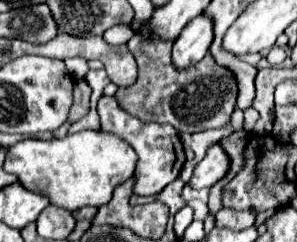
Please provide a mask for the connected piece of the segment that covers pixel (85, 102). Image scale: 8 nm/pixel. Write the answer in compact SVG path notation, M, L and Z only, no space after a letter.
M78 79L78 81L74 83L74 103L72 103L70 115L68 115L70 123L78 121L80 117L84 117L84 115L89 112L90 95L91 88L88 87L88 83L86 83L84 79Z

